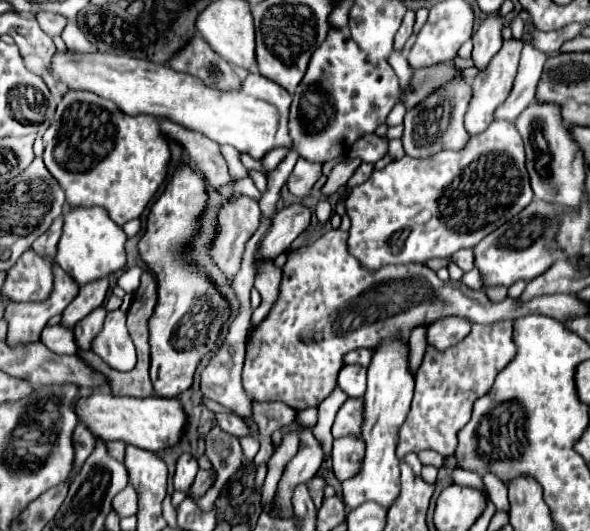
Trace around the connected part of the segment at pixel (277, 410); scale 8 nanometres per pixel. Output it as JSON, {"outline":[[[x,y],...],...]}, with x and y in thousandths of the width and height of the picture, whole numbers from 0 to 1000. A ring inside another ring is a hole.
{"outline":[[[429,761],[429,772],[432,772],[432,795],[439,802],[439,836],[442,836],[432,859],[432,874],[446,874],[456,870],[463,855],[463,836],[459,836],[463,814],[497,798],[500,776],[493,776],[486,761]]]}

